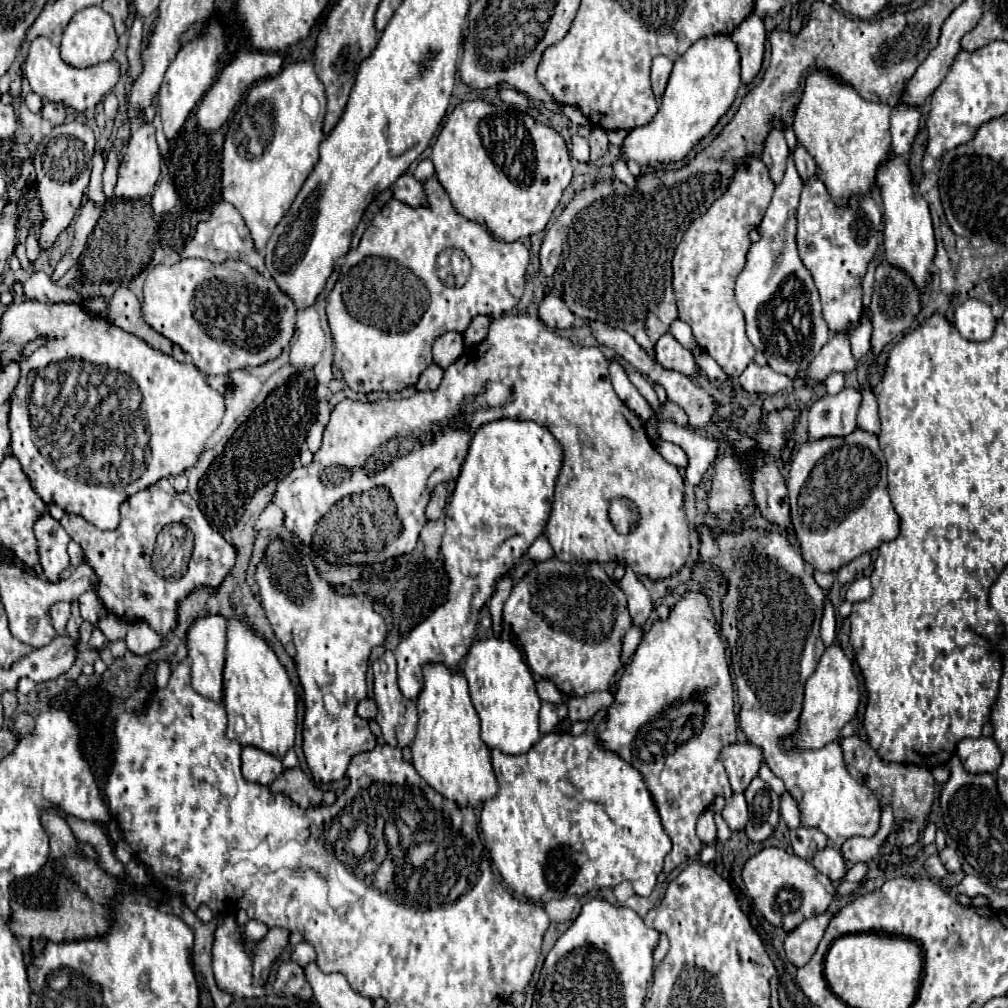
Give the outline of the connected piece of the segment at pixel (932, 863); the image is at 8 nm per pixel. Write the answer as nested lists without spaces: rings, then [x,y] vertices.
[[[931,855],[926,859],[926,871],[936,879],[941,879],[948,873],[938,855]]]

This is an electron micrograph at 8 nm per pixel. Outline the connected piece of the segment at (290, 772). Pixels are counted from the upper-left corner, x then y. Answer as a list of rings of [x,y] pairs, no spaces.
[[[300,767],[286,769],[272,785],[272,793],[286,793],[296,805],[300,807],[318,807],[318,805],[332,805],[336,795],[332,791],[322,791],[302,773]]]

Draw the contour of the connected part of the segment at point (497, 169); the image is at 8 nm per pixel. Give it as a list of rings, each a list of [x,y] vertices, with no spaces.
[[[462,101],[448,115],[430,155],[436,177],[452,205],[466,219],[478,221],[500,241],[518,241],[544,231],[552,211],[560,203],[572,179],[572,163],[564,137],[522,111],[500,111],[500,105],[486,101]]]

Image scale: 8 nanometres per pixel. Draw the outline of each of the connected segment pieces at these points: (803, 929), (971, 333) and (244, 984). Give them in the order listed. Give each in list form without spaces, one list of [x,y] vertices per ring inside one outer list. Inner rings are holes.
[[[822,913],[822,915],[816,915],[808,921],[804,921],[800,927],[796,927],[786,943],[784,943],[784,949],[786,949],[786,957],[796,965],[796,967],[802,967],[810,961],[810,957],[814,955],[828,923],[830,923],[832,915],[830,913]]]
[[[968,299],[966,303],[956,307],[954,325],[962,337],[970,341],[986,341],[994,333],[996,319],[986,303],[978,299]]]
[[[226,917],[226,921],[216,929],[214,937],[214,949],[212,949],[212,969],[214,977],[220,989],[238,995],[238,997],[260,997],[264,991],[260,987],[252,985],[252,959],[248,955],[248,949],[256,945],[264,935],[268,933],[268,927],[264,923],[252,919],[246,925],[238,925],[234,917]]]

